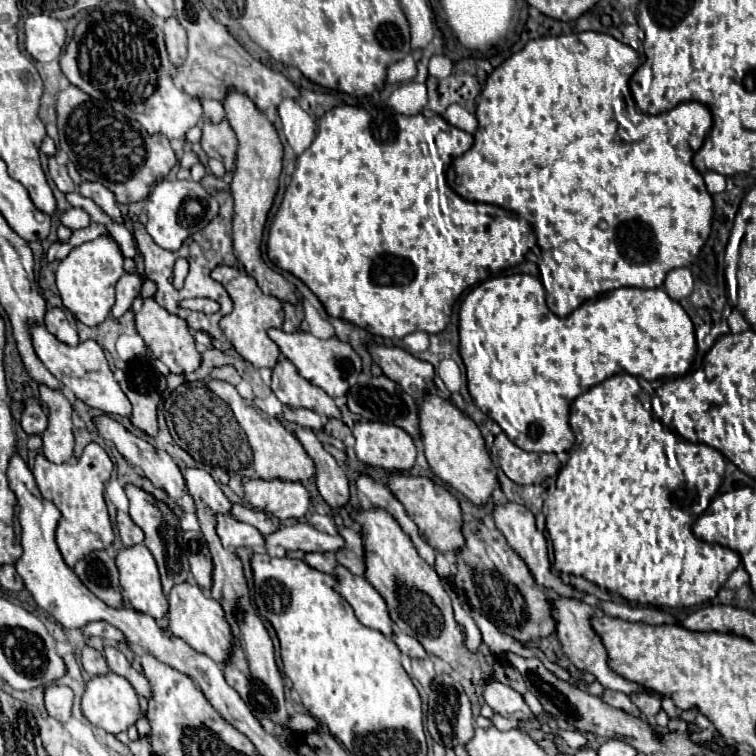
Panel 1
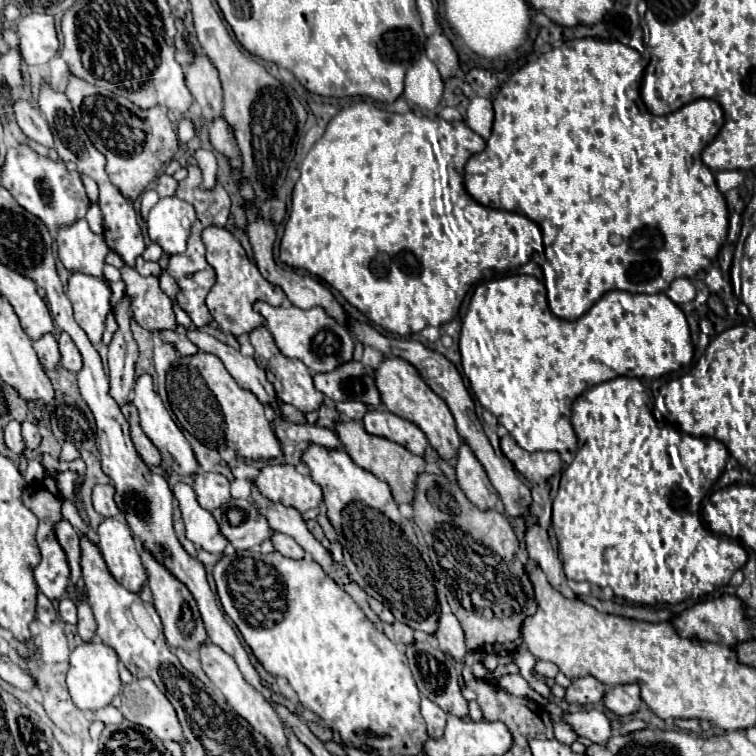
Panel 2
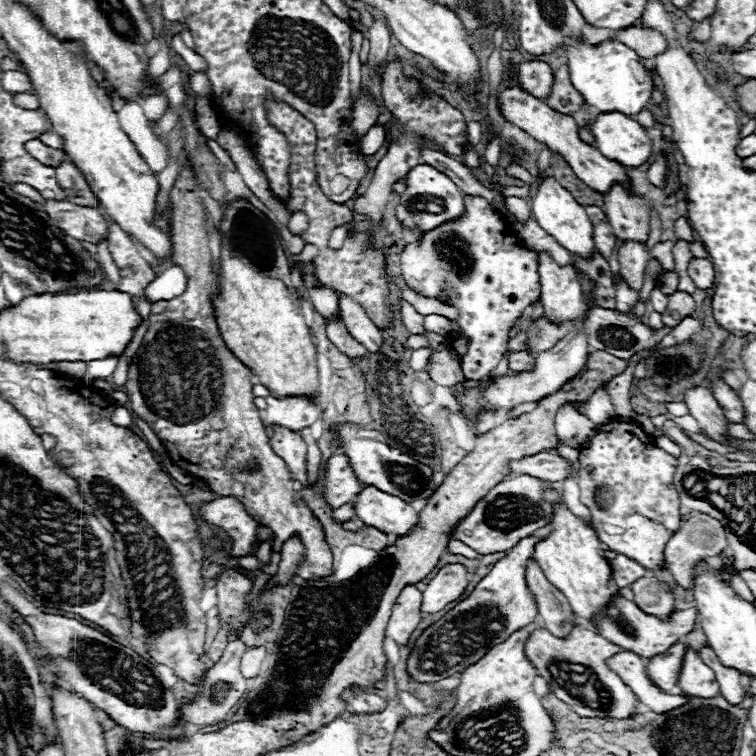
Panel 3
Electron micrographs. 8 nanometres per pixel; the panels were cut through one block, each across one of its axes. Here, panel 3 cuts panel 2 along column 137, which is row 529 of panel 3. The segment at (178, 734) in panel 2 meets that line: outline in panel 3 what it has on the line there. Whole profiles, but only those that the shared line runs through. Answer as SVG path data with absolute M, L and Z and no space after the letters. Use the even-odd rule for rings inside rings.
M696 512L696 514L694 514L686 524L682 524L680 530L668 540L668 544L666 544L666 548L664 548L664 562L666 562L668 572L670 572L672 578L674 578L676 586L682 588L682 590L686 590L686 588L690 588L690 584L692 584L692 572L694 572L696 562L706 560L706 558L710 558L710 556L718 556L726 546L728 546L728 542L726 542L724 526L722 526L718 520L714 520L714 518L706 516L706 514Z

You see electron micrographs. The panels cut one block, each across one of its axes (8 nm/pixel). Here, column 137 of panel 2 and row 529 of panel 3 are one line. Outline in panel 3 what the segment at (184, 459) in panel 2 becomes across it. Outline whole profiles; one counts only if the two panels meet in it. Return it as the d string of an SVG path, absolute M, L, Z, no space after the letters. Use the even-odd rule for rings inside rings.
M366 486L352 504L358 520L382 532L396 532L402 536L418 522L418 512L410 504L374 486Z

